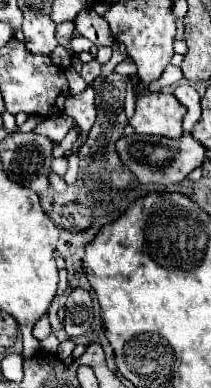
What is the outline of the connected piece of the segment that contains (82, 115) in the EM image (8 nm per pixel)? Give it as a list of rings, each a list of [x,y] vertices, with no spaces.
[[[84,89],[80,95],[70,95],[66,99],[66,107],[64,107],[64,113],[70,115],[78,125],[80,129],[84,131],[80,137],[78,137],[78,147],[86,141],[86,131],[94,125],[96,117],[98,117],[98,107],[96,107],[96,101],[94,101],[94,89]]]

